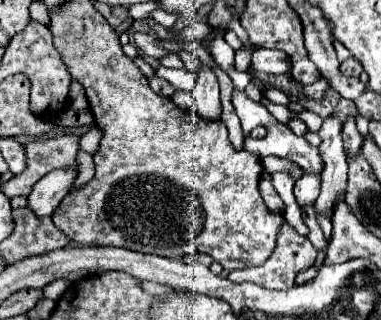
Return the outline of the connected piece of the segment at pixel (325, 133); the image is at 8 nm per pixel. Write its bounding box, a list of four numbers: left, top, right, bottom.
[314,117,346,215]

